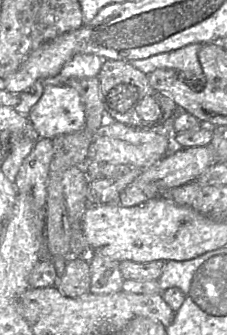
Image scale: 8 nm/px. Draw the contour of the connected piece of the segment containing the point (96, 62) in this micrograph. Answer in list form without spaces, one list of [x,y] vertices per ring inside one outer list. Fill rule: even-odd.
[[[76,54],[62,67],[58,75],[42,80],[46,85],[65,85],[70,78],[97,77],[102,65],[108,60],[95,54]]]

